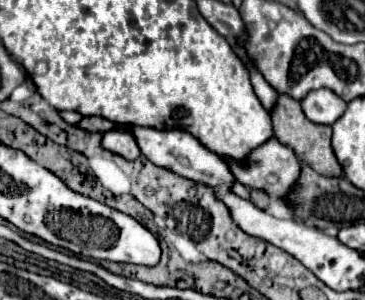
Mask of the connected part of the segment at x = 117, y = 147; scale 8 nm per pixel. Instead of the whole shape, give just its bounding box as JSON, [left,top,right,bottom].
[101,127,141,159]

